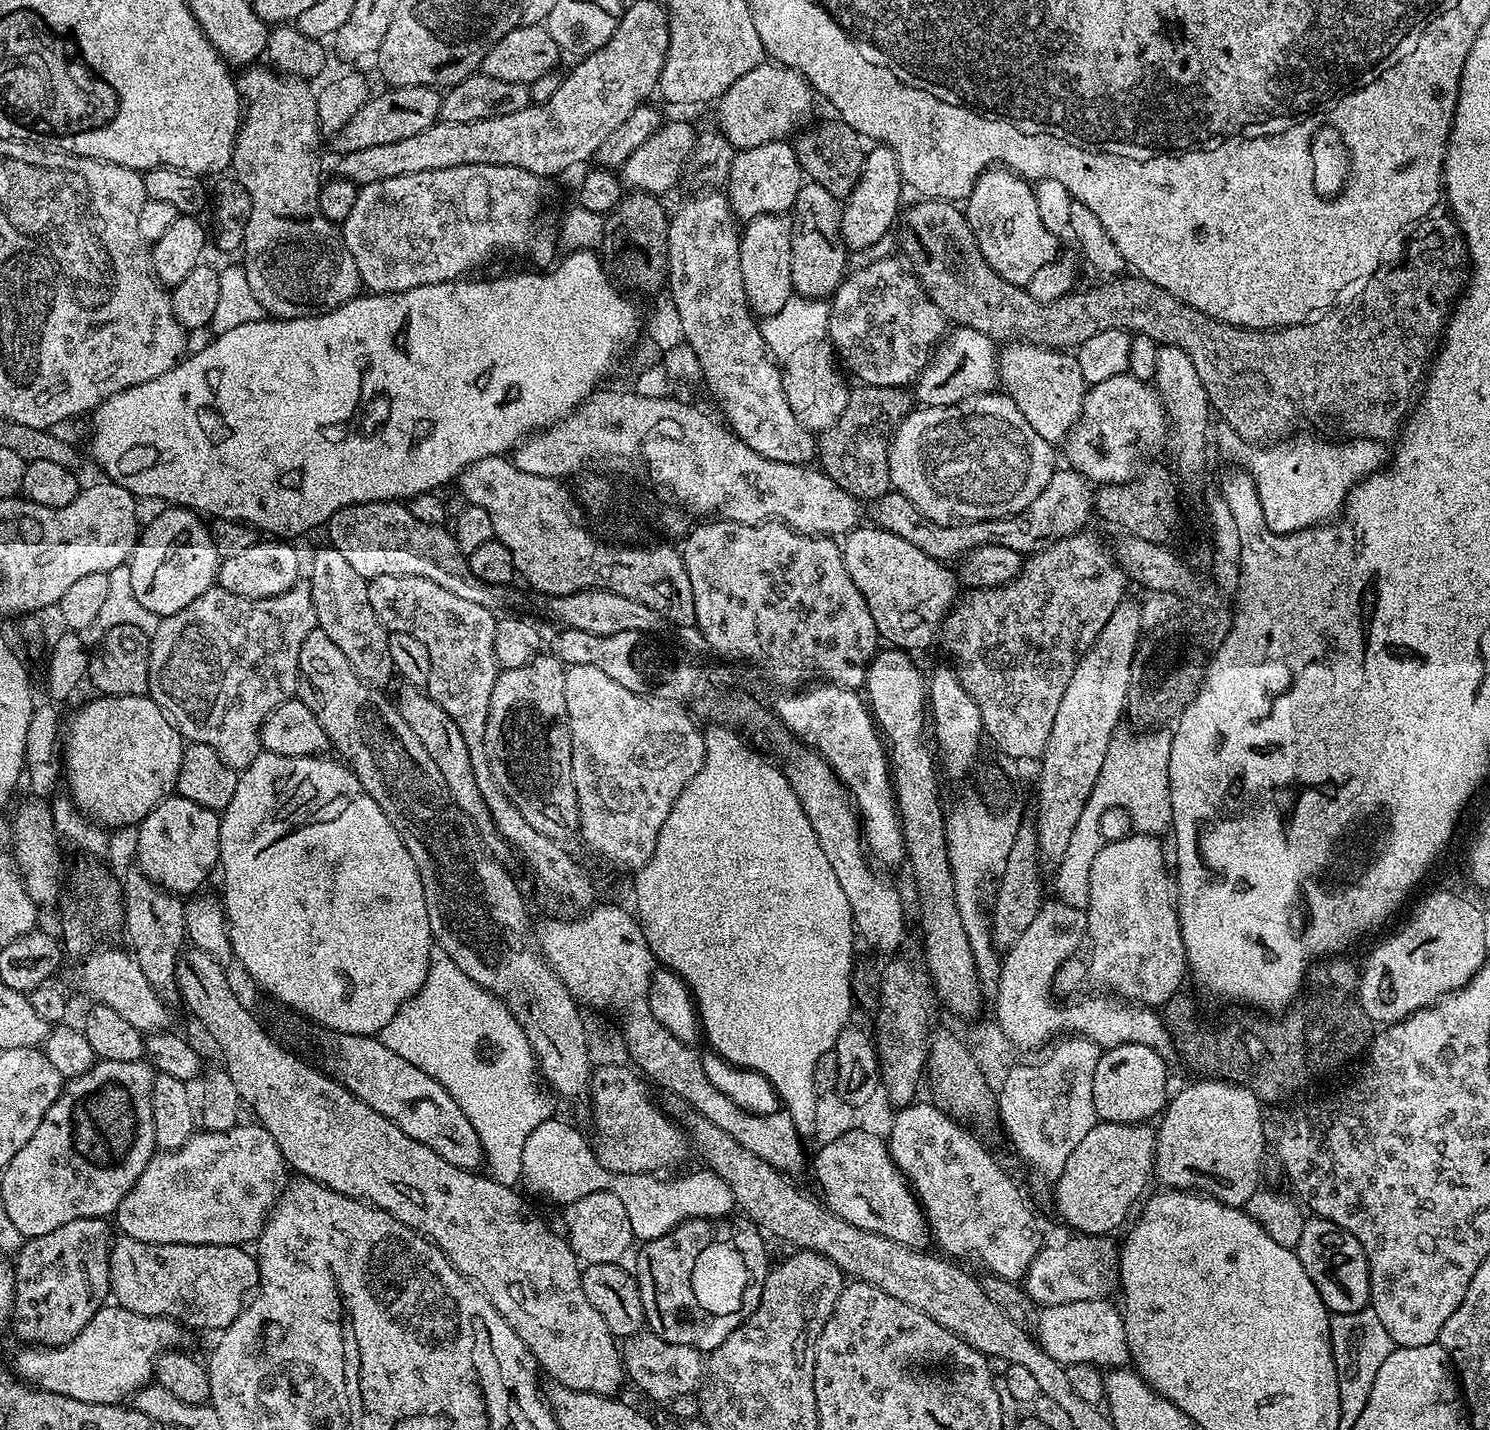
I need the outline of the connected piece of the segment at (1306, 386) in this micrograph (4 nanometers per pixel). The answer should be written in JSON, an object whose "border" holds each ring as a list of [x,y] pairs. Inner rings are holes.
{"border":[[[920,198],[917,201],[917,204],[909,212],[907,209],[903,213],[902,223],[899,225],[899,228],[901,227],[900,232],[898,228],[898,244],[902,252],[904,248],[905,254],[908,255],[909,261],[907,260],[907,263],[910,265],[911,271],[916,273],[916,279],[920,281],[920,284],[926,290],[926,294],[934,302],[934,306],[938,306],[942,310],[945,321],[970,330],[982,330],[982,334],[986,334],[991,340],[997,342],[1027,342],[1057,350],[1075,350],[1080,347],[1082,342],[1086,342],[1086,338],[1094,338],[1094,334],[1098,334],[1102,330],[1114,330],[1115,328],[1123,328],[1129,334],[1141,332],[1150,338],[1154,338],[1157,345],[1160,346],[1172,344],[1175,348],[1182,349],[1194,362],[1194,366],[1198,370],[1198,378],[1206,390],[1208,403],[1214,409],[1215,415],[1217,412],[1224,419],[1223,423],[1227,427],[1231,428],[1233,432],[1237,432],[1244,441],[1253,446],[1267,446],[1273,442],[1279,442],[1291,437],[1297,431],[1295,428],[1303,420],[1308,424],[1325,424],[1328,428],[1337,428],[1338,431],[1345,432],[1343,435],[1348,438],[1378,440],[1381,442],[1388,442],[1388,439],[1390,439],[1389,441],[1391,441],[1399,433],[1404,421],[1408,419],[1414,407],[1414,397],[1425,379],[1430,367],[1430,361],[1438,351],[1438,345],[1441,343],[1442,333],[1447,325],[1449,315],[1466,284],[1468,248],[1464,244],[1464,235],[1461,234],[1460,227],[1457,226],[1455,219],[1451,215],[1439,216],[1439,214],[1433,214],[1415,225],[1414,231],[1411,233],[1411,235],[1413,234],[1412,241],[1405,246],[1404,253],[1389,268],[1387,265],[1381,267],[1380,271],[1375,272],[1362,285],[1359,292],[1348,298],[1352,300],[1345,299],[1339,306],[1333,306],[1303,324],[1289,324],[1287,328],[1265,330],[1263,328],[1240,328],[1236,324],[1227,324],[1221,320],[1216,320],[1210,314],[1206,314],[1194,306],[1183,304],[1181,300],[1174,298],[1174,294],[1162,290],[1162,286],[1154,286],[1154,282],[1150,282],[1145,276],[1137,276],[1135,274],[1124,274],[1119,278],[1108,278],[1103,281],[1105,284],[1100,284],[1097,288],[1090,289],[1089,292],[1073,290],[1054,302],[1039,304],[1034,298],[1030,298],[1027,287],[1006,282],[1006,278],[999,276],[990,266],[990,262],[986,262],[986,258],[974,238],[974,230],[970,226],[967,215],[961,209],[959,212],[956,209],[959,207],[953,201],[937,200],[935,198]]]}

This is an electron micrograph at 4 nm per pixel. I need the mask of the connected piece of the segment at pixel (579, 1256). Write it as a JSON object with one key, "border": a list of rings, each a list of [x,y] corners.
{"border":[[[610,1192],[586,1195],[563,1209],[564,1224],[568,1227],[566,1239],[577,1261],[585,1265],[615,1264],[623,1261],[628,1247],[634,1244],[630,1218],[626,1207]]]}

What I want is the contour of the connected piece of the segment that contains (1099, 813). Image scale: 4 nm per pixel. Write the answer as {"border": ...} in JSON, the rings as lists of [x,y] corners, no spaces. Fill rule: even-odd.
{"border":[[[1140,730],[1135,733],[1137,736],[1123,736],[1117,734],[1112,737],[1112,741],[1108,744],[1108,753],[1102,762],[1102,770],[1098,770],[1098,782],[1094,782],[1094,790],[1090,790],[1090,798],[1086,802],[1086,806],[1082,810],[1082,815],[1078,818],[1078,823],[1074,825],[1074,834],[1070,834],[1070,843],[1066,845],[1066,854],[1062,854],[1062,862],[1055,865],[1054,872],[1056,872],[1056,894],[1055,899],[1066,906],[1076,907],[1079,909],[1087,909],[1088,899],[1090,898],[1090,866],[1094,864],[1094,854],[1098,854],[1098,850],[1106,843],[1106,835],[1104,836],[1104,815],[1107,814],[1111,808],[1128,808],[1129,812],[1136,815],[1140,825],[1139,831],[1147,832],[1149,834],[1167,833],[1172,827],[1172,803],[1170,802],[1170,789],[1168,788],[1168,767],[1170,766],[1170,746],[1172,745],[1172,732],[1168,730]]]}

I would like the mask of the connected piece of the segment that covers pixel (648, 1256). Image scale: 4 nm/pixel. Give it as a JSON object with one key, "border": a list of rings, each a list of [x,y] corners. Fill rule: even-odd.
{"border":[[[684,1223],[661,1237],[643,1241],[639,1247],[634,1275],[636,1283],[640,1285],[644,1318],[651,1331],[658,1333],[666,1342],[690,1346],[702,1354],[711,1354],[715,1348],[722,1346],[722,1342],[726,1342],[730,1333],[742,1326],[738,1316],[728,1316],[726,1320],[726,1314],[708,1308],[696,1294],[694,1286],[698,1281],[694,1278],[694,1260],[686,1250]]]}

